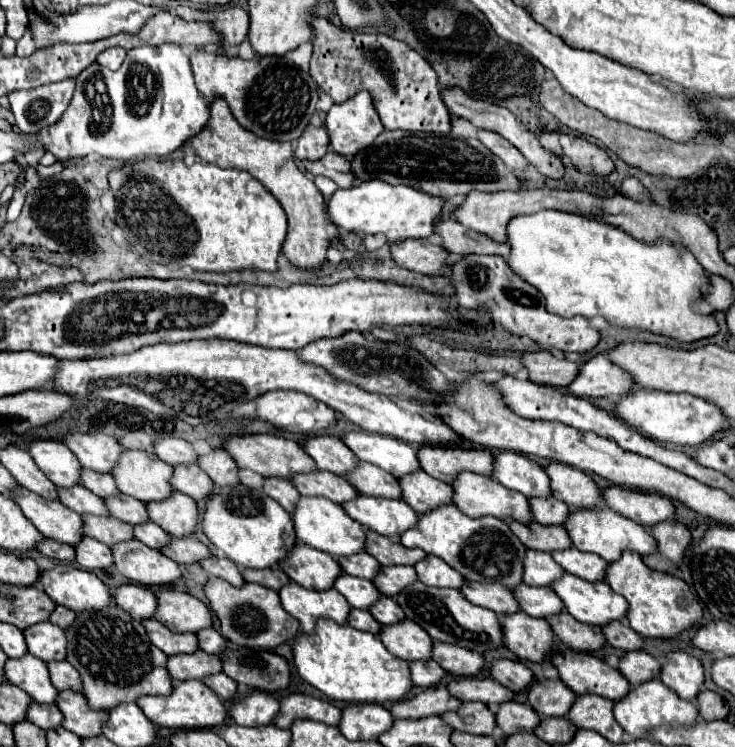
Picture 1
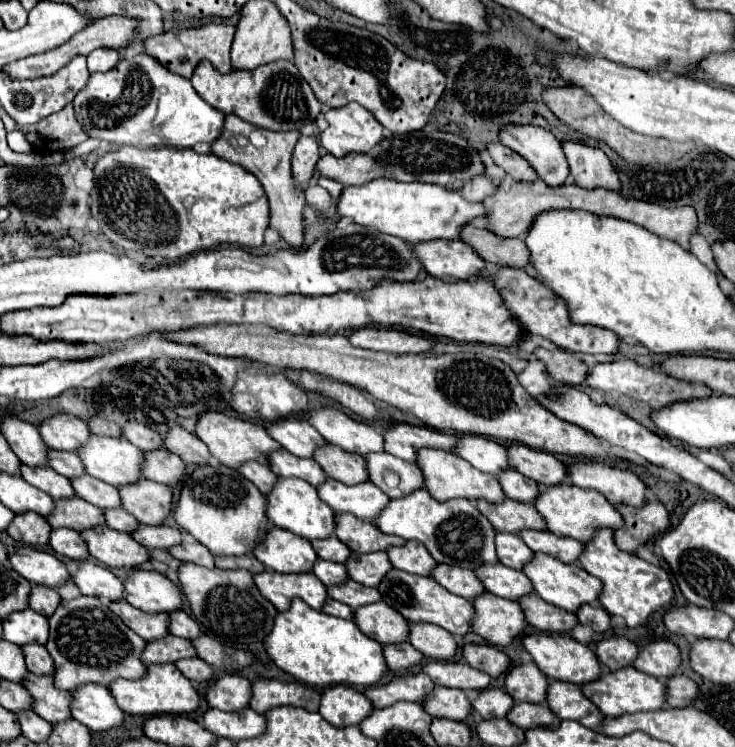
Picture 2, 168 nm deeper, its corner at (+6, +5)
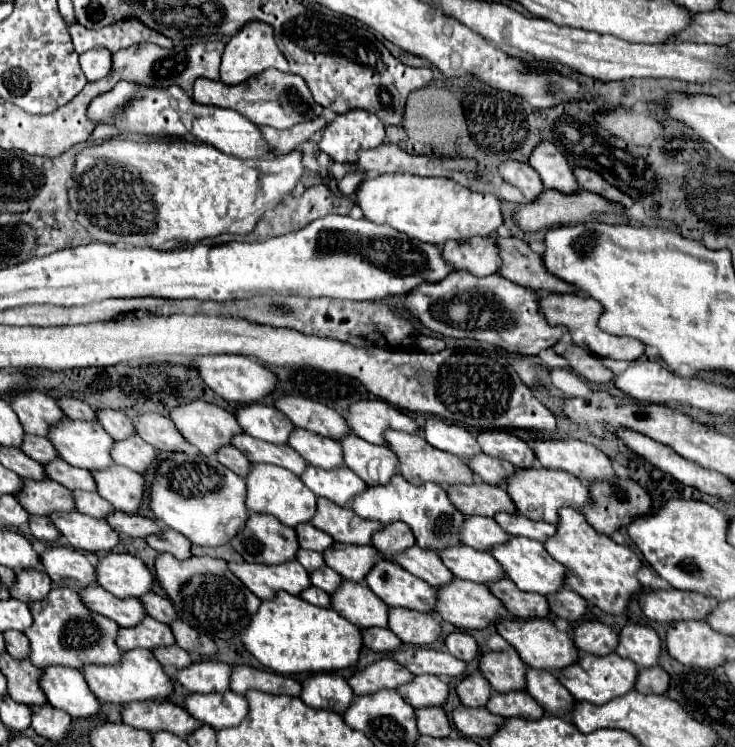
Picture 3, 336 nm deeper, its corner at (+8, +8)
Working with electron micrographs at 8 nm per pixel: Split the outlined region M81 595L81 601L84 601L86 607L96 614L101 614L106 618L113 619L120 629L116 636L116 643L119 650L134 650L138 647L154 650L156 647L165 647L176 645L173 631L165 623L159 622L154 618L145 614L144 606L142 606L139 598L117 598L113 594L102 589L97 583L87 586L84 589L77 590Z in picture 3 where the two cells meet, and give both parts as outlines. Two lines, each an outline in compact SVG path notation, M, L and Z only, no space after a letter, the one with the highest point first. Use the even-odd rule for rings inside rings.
M97 583L77 591L89 610L113 619L120 627L140 625L147 616L139 598L114 597Z
M146 616L140 625L120 627L116 643L119 650L134 650L138 647L154 650L156 647L176 645L173 631L165 623Z

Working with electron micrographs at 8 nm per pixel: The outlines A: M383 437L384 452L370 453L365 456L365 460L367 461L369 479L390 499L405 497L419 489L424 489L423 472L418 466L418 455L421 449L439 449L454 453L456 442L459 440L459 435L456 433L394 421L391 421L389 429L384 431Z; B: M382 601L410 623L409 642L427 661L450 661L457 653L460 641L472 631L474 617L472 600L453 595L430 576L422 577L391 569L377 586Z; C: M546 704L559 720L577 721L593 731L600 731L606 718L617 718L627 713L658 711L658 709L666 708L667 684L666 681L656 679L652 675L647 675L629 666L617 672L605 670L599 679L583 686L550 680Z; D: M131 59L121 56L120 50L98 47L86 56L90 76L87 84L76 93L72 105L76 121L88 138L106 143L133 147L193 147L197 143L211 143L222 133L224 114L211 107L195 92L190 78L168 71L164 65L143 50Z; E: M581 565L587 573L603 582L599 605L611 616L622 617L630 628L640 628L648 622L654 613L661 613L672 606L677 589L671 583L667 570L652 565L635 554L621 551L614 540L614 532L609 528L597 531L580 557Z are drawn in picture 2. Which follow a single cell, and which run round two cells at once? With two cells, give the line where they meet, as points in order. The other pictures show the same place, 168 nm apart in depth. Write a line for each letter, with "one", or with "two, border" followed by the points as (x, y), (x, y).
A: two, border (384, 452), (389, 452), (417, 464)
B: two, border (410, 624), (432, 623), (445, 628), (459, 639)
C: two, border (581, 686), (582, 692), (606, 717)
D: two, border (121, 56), (113, 68), (103, 72), (90, 73)
E: one

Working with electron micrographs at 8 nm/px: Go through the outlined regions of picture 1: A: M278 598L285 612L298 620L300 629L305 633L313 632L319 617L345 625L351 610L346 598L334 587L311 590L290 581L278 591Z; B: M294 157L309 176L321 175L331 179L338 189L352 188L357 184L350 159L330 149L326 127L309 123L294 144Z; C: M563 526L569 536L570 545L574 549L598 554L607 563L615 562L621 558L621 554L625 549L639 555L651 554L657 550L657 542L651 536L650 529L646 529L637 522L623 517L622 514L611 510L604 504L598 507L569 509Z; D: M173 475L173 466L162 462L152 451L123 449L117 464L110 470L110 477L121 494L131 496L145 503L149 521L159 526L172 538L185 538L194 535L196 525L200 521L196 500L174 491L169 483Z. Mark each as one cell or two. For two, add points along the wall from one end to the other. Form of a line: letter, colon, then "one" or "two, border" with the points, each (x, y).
A: one
B: two, border (329, 148), (319, 159), (304, 160), (301, 164)
C: one
D: two, border (174, 491), (164, 498), (145, 503)

